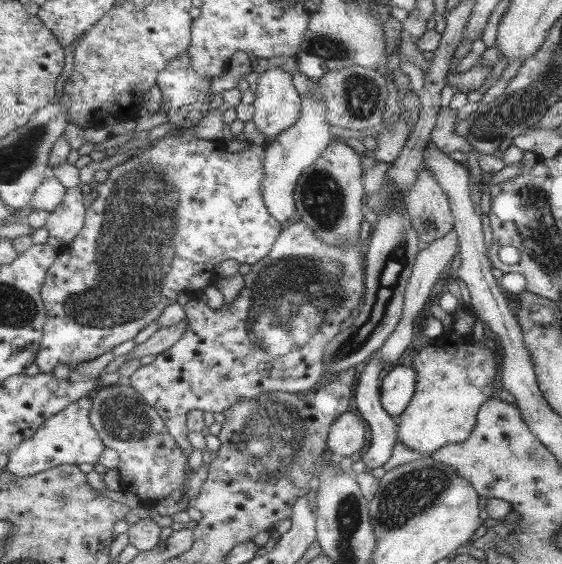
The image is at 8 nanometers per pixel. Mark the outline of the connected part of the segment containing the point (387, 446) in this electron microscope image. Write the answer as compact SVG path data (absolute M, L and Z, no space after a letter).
M379 356L372 357L371 360L367 361L362 376L359 378L357 392L355 392L357 409L361 413L363 420L369 425L369 430L371 430L371 446L362 455L362 461L368 470L383 467L387 463L387 460L391 458L394 447L398 442L396 438L398 433L398 418L390 416L383 409L382 403L380 402L380 382L386 372L384 368L386 367L383 366L383 362L381 362Z

